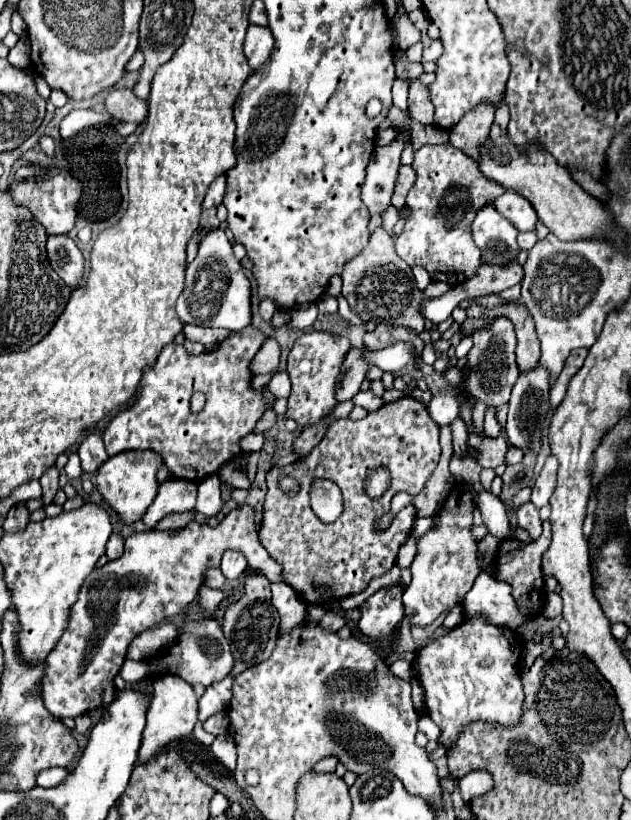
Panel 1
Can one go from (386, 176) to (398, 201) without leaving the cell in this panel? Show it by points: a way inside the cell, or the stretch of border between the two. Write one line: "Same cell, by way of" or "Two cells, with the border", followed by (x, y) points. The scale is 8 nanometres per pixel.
Two cells, with the border (391, 204), (401, 164)

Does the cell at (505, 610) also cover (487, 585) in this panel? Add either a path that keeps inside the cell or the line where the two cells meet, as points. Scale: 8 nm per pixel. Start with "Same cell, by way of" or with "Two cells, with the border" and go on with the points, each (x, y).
Same cell, by way of (490, 611)

